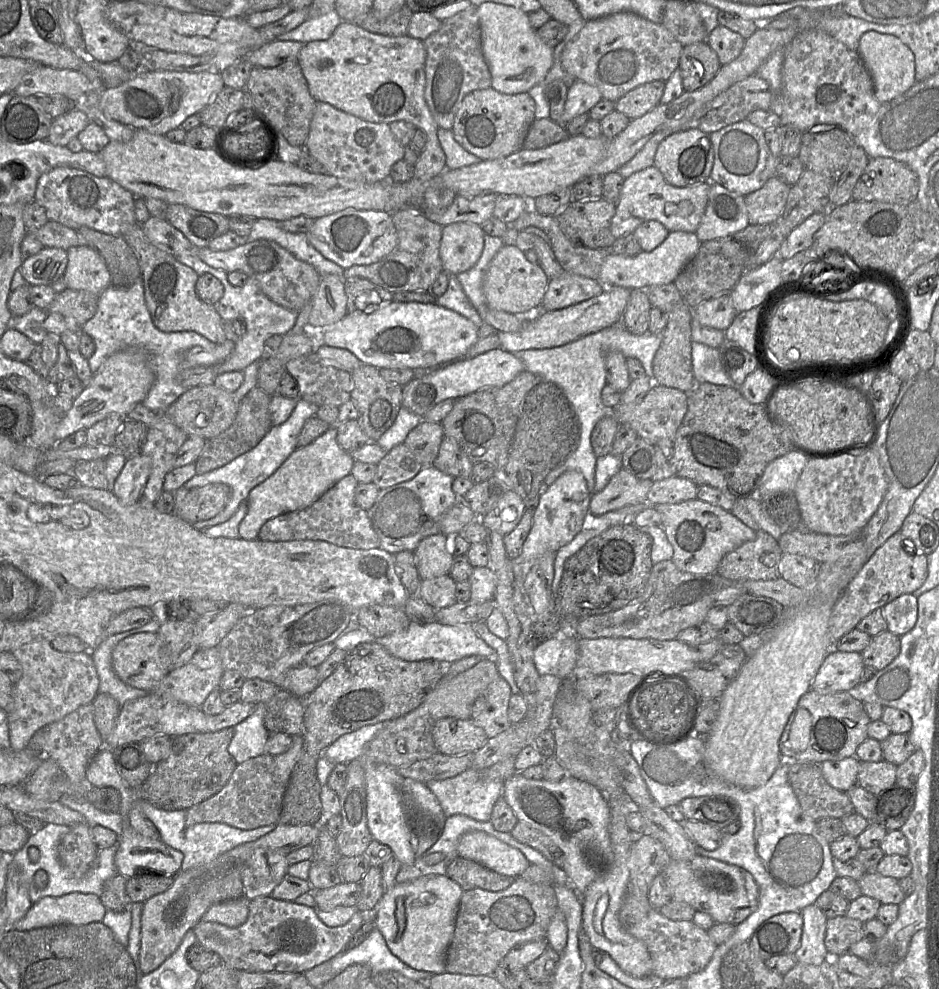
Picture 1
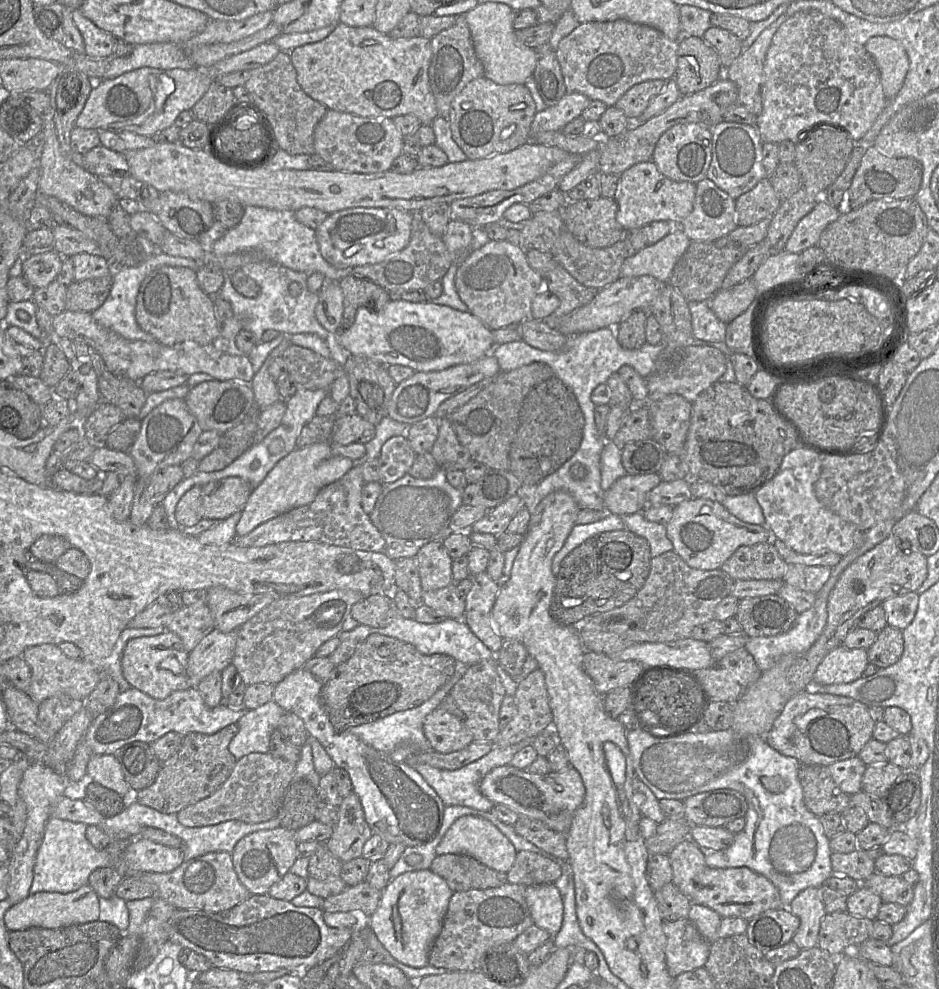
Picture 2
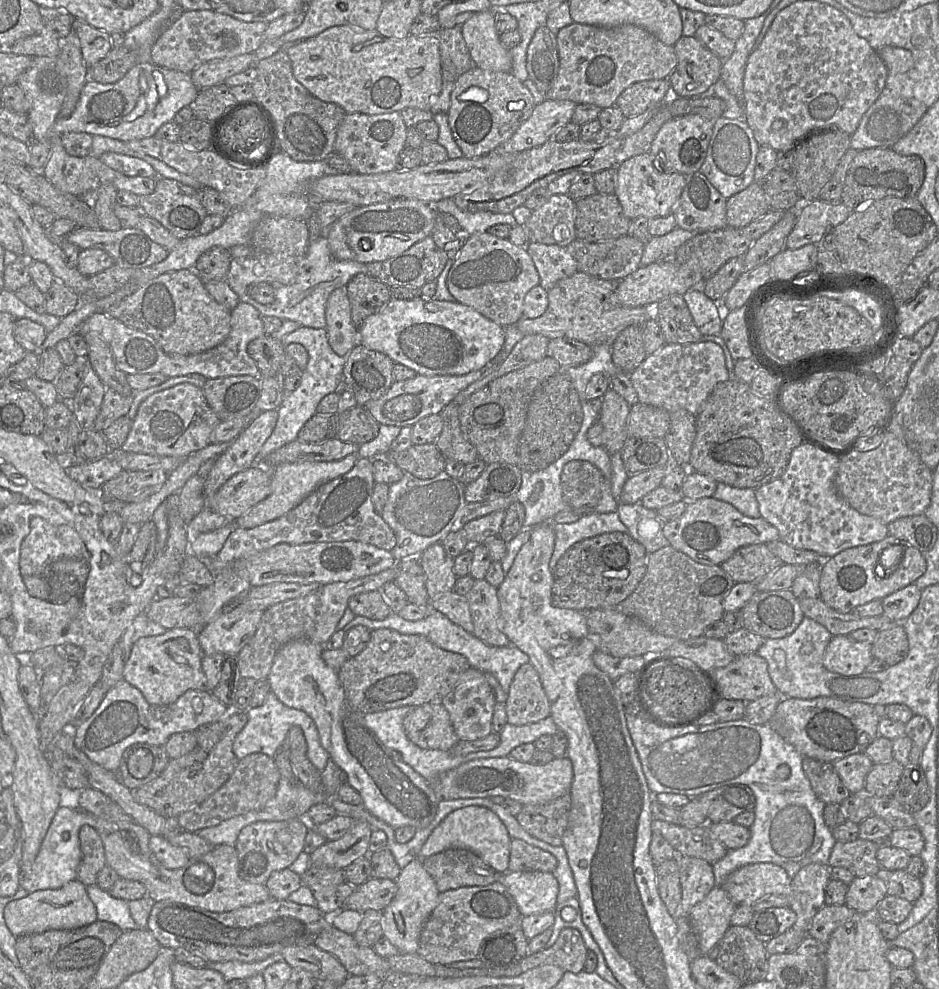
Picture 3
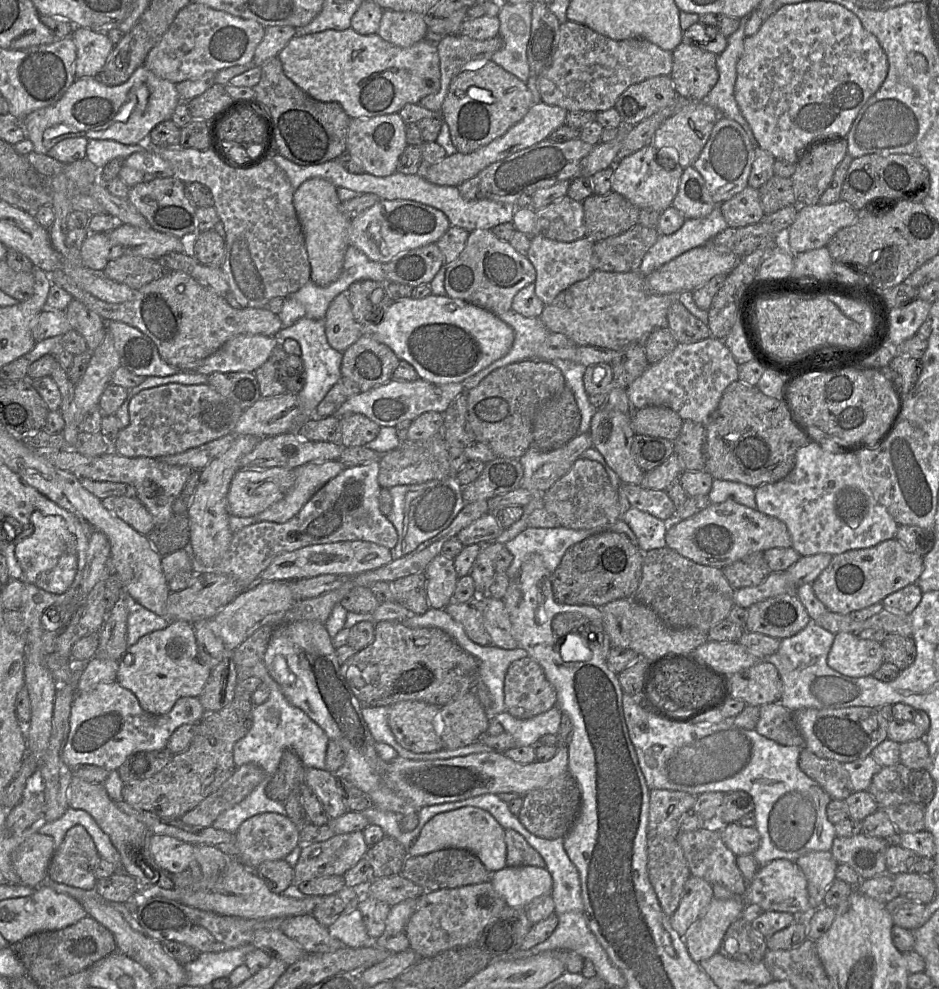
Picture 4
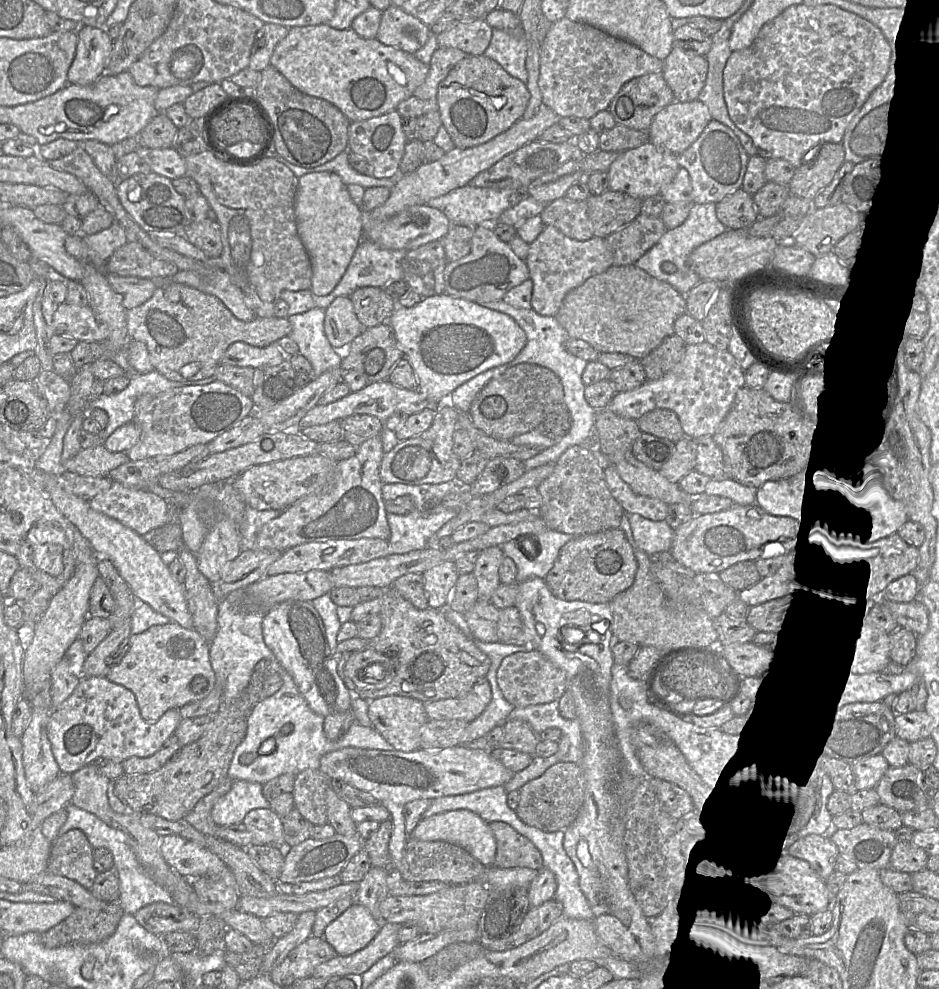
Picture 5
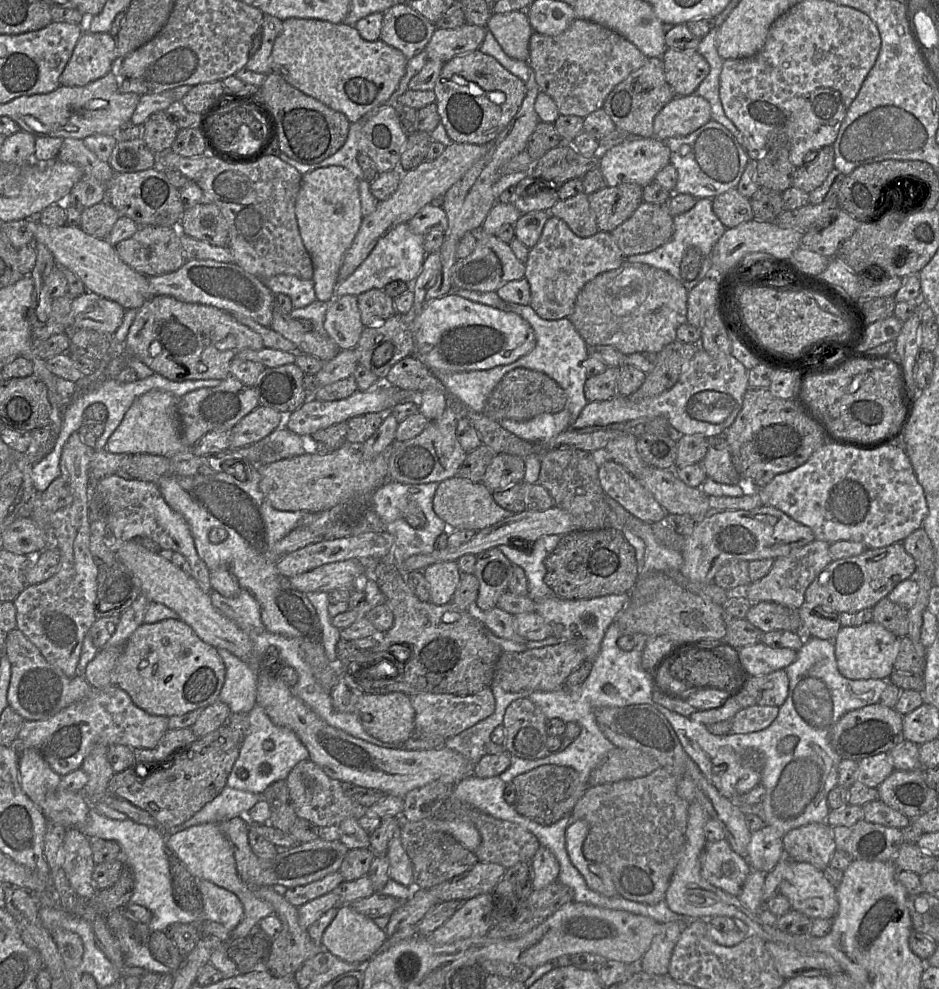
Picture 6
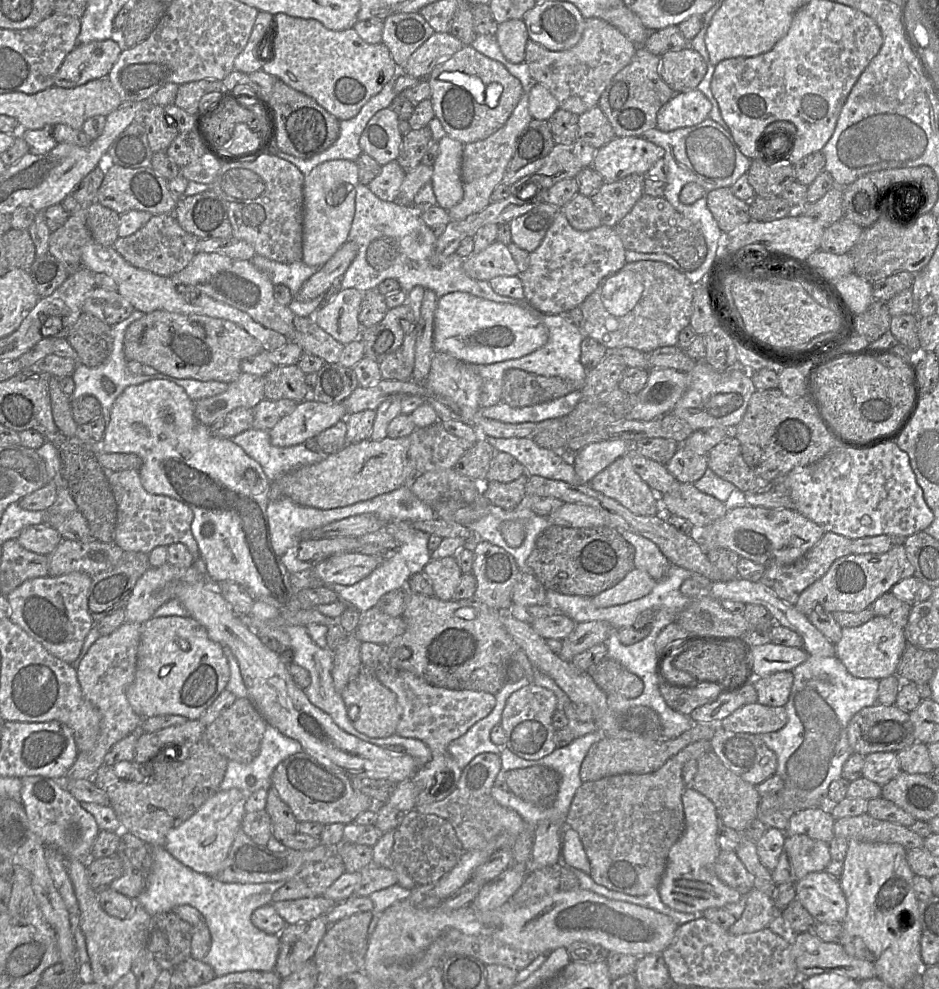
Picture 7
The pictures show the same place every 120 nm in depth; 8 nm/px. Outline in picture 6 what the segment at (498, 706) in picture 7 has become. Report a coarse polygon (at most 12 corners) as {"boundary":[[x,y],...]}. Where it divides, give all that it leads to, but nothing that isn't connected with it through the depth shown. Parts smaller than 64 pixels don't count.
{"boundary":[[491,684],[495,711],[486,719],[446,739],[444,746],[473,765],[488,754],[493,730],[507,707],[531,692],[506,692]]}

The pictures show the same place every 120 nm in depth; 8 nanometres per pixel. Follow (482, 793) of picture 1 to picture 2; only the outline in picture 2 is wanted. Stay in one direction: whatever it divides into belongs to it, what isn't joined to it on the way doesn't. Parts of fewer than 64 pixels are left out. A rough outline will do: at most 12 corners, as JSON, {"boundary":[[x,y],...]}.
{"boundary":[[534,738],[484,756],[456,770],[413,765],[445,806],[489,811],[494,803],[481,793],[492,769],[510,764]]}

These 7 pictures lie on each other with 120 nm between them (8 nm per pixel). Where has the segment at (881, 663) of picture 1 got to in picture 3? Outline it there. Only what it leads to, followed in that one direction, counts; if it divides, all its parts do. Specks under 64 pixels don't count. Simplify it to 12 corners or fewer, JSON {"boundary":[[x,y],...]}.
{"boundary":[[902,624],[878,631],[873,657],[888,666],[907,656]]}

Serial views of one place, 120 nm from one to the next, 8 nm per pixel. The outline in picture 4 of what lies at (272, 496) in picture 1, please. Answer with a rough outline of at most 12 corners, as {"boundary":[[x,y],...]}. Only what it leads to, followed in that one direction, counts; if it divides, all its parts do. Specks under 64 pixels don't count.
{"boundary":[[313,461],[295,469],[284,498],[256,522],[284,523],[345,466]]}

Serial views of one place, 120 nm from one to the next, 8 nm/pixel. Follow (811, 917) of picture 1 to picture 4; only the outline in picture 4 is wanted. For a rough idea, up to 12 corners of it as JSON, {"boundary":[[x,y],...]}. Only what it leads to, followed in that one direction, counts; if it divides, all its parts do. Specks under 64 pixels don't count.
{"boundary":[[831,851],[807,853],[796,863],[807,880],[810,909],[823,905],[836,879]]}

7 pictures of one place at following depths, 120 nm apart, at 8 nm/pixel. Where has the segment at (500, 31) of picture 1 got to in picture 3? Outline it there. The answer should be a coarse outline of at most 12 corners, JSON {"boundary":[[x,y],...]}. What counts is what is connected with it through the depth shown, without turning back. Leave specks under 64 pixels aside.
{"boundary":[[494,10],[474,13],[460,30],[474,66],[510,72]]}

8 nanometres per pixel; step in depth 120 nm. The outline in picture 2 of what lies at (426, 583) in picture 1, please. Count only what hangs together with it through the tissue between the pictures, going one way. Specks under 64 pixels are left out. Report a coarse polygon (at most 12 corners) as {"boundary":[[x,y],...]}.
{"boundary":[[455,582],[424,591],[421,603],[464,620],[465,598]]}

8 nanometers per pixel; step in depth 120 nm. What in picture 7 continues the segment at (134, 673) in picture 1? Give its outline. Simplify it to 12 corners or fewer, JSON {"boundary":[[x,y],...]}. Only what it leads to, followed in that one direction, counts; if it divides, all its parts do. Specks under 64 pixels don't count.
{"boundary":[[188,615],[142,625],[126,697],[195,720],[226,688],[224,648]]}

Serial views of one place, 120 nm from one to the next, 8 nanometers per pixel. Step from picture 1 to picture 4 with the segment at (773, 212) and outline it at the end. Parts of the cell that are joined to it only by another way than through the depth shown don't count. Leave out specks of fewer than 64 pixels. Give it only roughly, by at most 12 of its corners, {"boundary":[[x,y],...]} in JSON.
{"boundary":[[747,186],[719,204],[728,227],[761,222],[759,191]]}

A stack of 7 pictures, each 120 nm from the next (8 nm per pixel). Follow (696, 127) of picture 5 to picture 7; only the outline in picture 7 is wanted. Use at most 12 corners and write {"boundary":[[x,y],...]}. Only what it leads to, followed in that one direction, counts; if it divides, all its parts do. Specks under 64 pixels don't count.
{"boundary":[[698,89],[676,92],[657,113],[664,132],[709,118]]}

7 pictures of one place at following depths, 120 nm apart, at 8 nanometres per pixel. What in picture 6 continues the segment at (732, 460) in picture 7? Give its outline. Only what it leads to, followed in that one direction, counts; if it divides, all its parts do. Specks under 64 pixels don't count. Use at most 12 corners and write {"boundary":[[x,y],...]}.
{"boundary":[[723,435],[707,438],[700,462],[707,477],[737,485],[741,476],[732,463]]}

